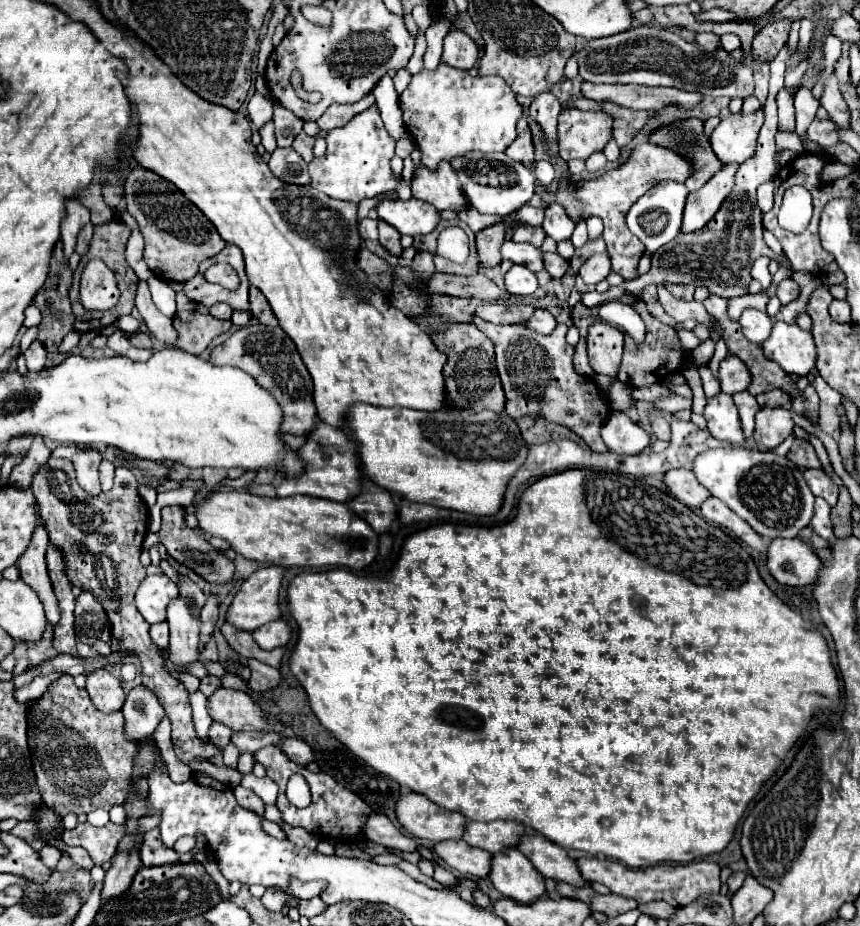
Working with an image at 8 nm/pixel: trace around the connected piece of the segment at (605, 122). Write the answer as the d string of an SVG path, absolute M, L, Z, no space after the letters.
M570 107L558 115L558 151L564 161L588 159L594 151L604 149L610 135L612 135L612 119L606 113L590 113Z

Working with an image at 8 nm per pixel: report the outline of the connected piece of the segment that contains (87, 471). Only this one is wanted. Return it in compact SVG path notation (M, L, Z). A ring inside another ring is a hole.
M60 445L52 451L57 458L70 459L76 469L78 485L88 491L90 495L100 493L100 479L98 479L98 467L102 463L102 455L96 449L90 451L78 451L74 445Z

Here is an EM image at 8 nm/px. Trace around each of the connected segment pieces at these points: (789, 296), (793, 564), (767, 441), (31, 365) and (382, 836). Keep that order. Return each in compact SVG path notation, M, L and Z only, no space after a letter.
M792 279L780 281L780 285L776 287L776 297L782 301L782 305L788 305L798 297L798 285Z
M774 539L768 547L768 571L782 585L812 585L820 559L800 539Z
M764 407L756 413L754 441L764 449L778 447L788 435L792 435L794 421L788 409Z
M34 341L30 345L30 349L24 353L26 357L26 365L28 365L28 371L40 371L44 365L46 365L46 357L48 357L48 351L44 347L42 341Z
M372 813L370 819L368 819L368 825L366 825L366 831L364 831L366 839L378 843L378 845L384 845L384 847L392 847L392 849L398 849L398 851L404 851L404 853L414 853L418 851L418 845L412 837L406 837L402 835L394 825L392 821L386 817L386 815L378 815L378 813Z

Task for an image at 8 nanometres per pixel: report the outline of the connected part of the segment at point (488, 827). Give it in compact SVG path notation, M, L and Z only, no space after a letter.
M468 821L462 839L472 847L498 853L506 847L514 847L522 833L524 825L518 821Z

